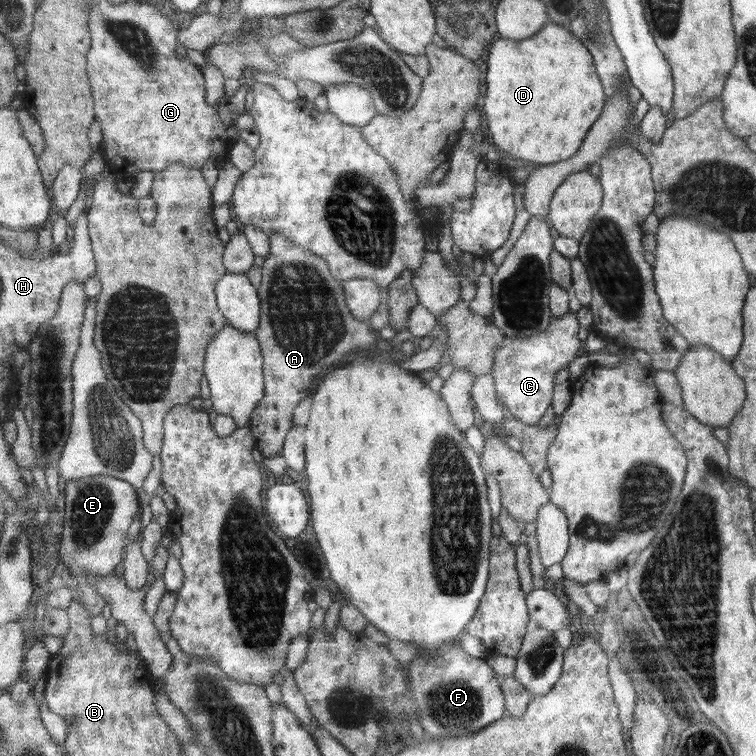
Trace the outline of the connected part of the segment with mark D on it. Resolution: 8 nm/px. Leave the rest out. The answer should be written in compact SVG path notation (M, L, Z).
M550 20L534 37L513 41L498 36L493 41L486 61L487 94L482 108L499 151L541 165L574 156L604 105L603 86L599 86L589 53L570 27Z

